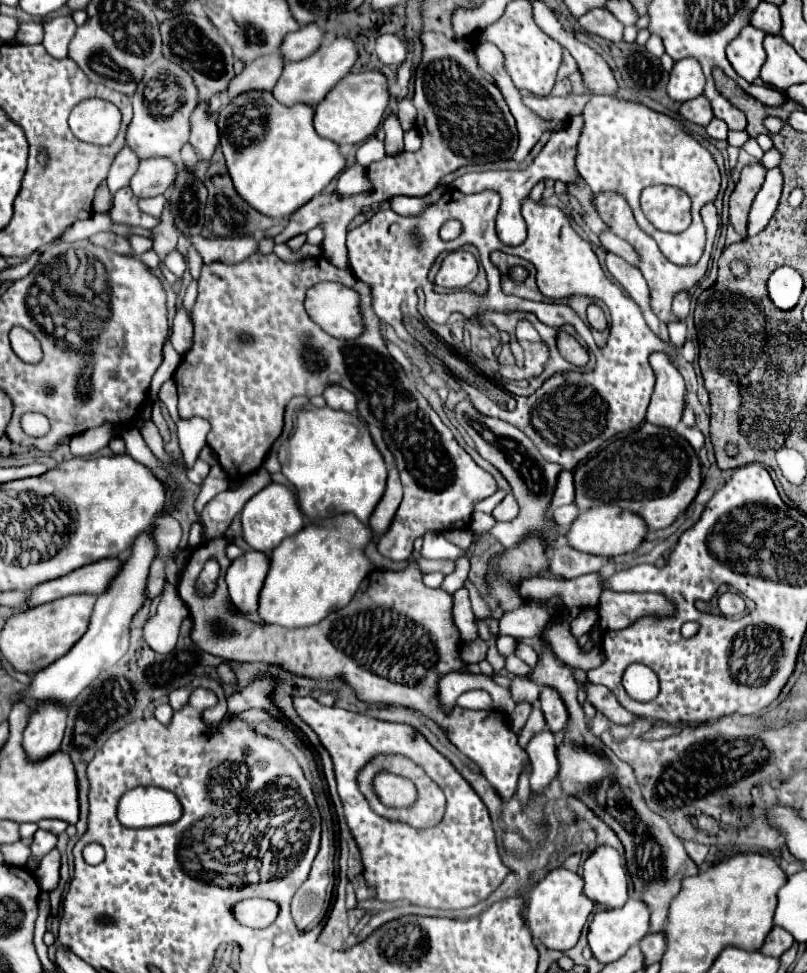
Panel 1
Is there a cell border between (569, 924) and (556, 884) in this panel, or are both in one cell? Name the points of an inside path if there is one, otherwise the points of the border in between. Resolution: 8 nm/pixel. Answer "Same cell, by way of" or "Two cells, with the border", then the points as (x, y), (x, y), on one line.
Same cell, by way of (549, 907)

